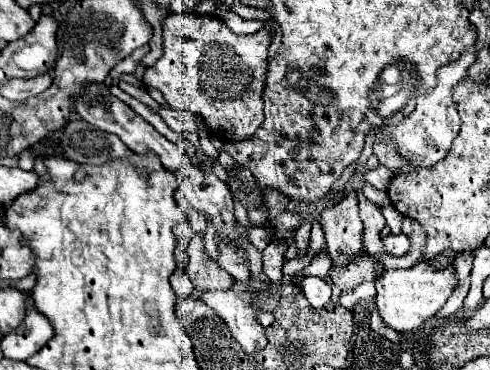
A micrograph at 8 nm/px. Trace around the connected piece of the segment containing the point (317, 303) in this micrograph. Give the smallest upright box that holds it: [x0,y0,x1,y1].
[301,277,331,309]

